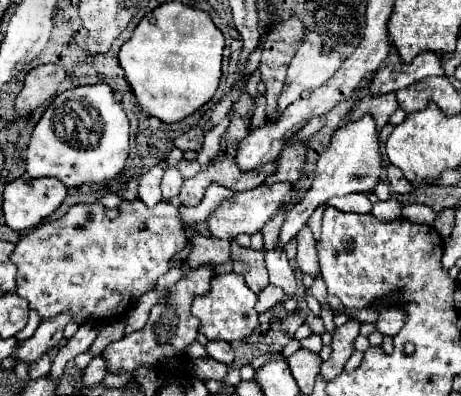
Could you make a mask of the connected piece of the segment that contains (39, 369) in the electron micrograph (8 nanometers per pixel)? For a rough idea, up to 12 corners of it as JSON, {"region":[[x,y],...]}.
{"region":[[50,356],[30,364],[30,378],[42,378],[50,372]]}

